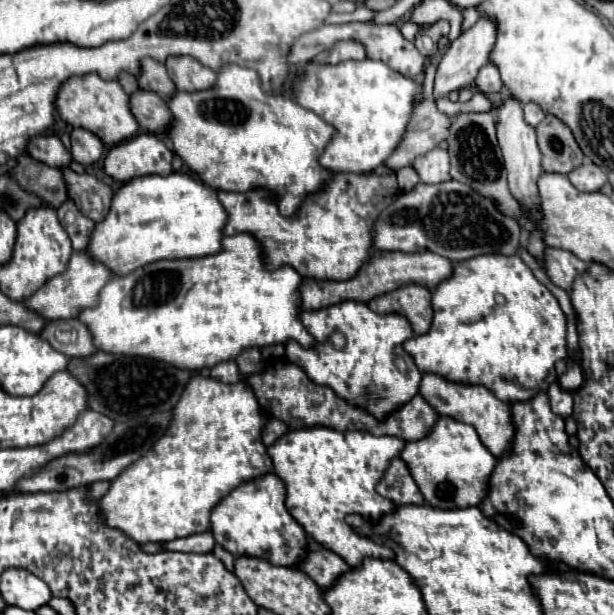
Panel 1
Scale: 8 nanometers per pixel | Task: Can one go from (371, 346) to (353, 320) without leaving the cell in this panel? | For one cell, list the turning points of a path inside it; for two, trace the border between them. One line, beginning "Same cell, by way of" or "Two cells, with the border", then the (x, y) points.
Same cell, by way of (363, 334)

